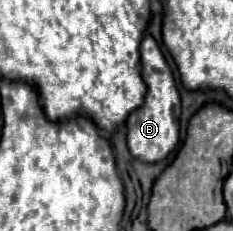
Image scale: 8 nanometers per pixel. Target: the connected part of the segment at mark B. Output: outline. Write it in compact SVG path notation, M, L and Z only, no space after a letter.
M145 35L141 41L141 77L147 85L145 101L139 109L135 109L127 119L127 145L133 157L145 163L157 163L165 159L175 145L179 143L179 115L181 115L181 99L175 87L173 75L165 57L151 35Z

